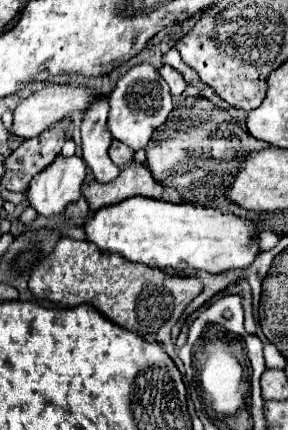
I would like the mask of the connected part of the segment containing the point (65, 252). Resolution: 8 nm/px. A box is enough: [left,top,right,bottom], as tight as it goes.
[28,238,204,358]

